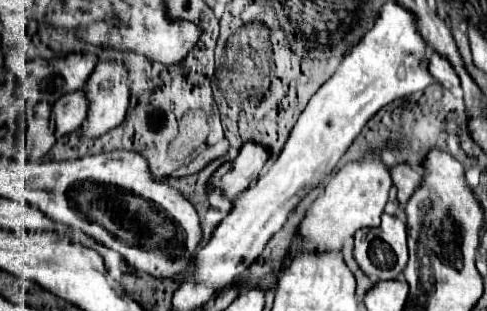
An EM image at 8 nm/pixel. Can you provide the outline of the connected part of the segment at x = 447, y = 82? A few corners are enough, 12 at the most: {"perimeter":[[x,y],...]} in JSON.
{"perimeter":[[432,51],[430,67],[444,87],[458,89],[460,77],[444,55]]}

